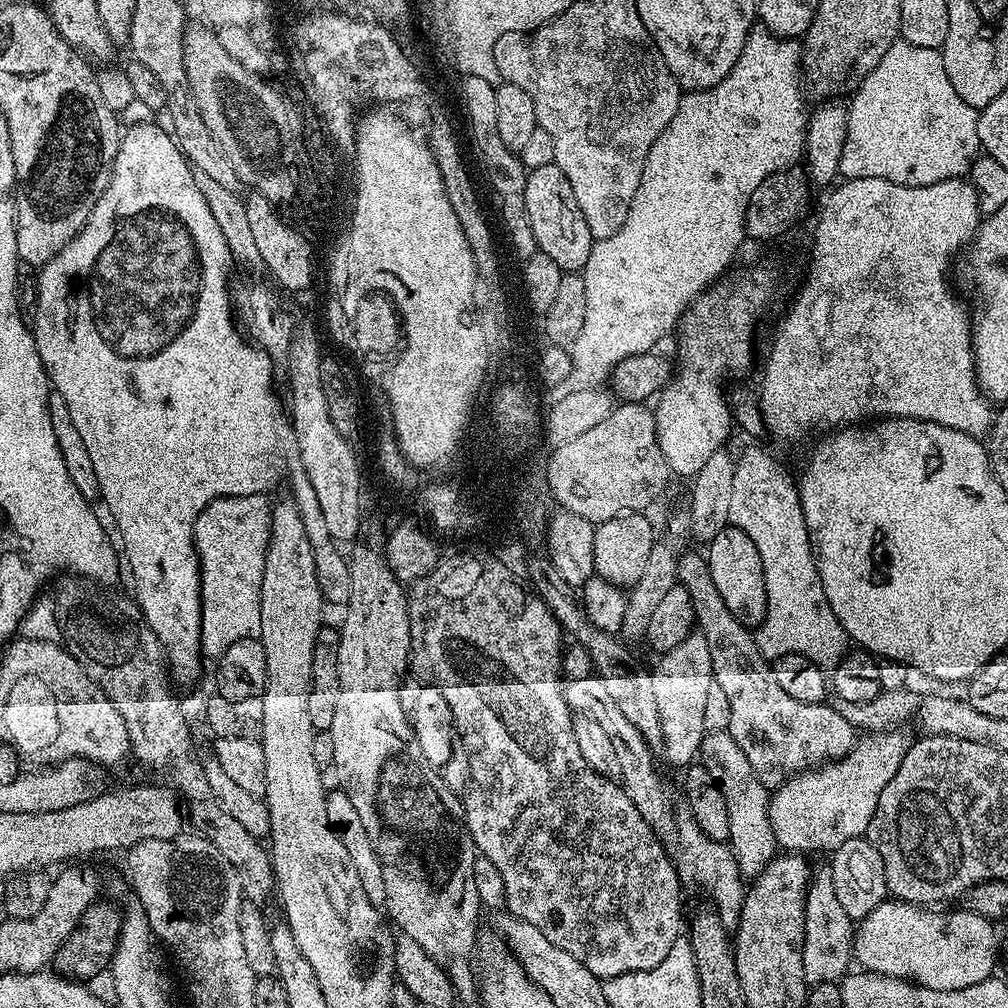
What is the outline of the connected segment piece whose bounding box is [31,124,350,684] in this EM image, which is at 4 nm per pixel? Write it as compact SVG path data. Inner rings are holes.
M136 124L129 132L127 129L121 135L118 154L114 158L112 167L112 177L102 198L98 198L90 218L84 223L83 230L39 269L36 282L38 286L36 322L31 325L31 330L32 337L36 339L38 358L42 358L42 366L48 375L48 383L55 392L62 394L66 407L70 409L70 419L73 420L79 436L82 437L82 443L90 454L90 462L94 464L94 474L98 474L100 500L108 507L108 512L112 515L117 530L120 531L119 543L122 545L122 556L126 561L127 571L128 568L132 571L132 584L136 587L134 593L136 605L140 607L140 613L146 618L150 630L154 630L158 642L164 647L164 658L170 669L171 679L188 684L199 674L200 660L202 661L200 560L196 556L196 546L192 543L192 531L198 514L202 514L202 510L206 510L210 502L214 502L220 496L268 494L264 492L278 487L283 480L288 480L288 488L292 491L290 499L298 510L302 526L306 528L306 538L310 540L314 552L318 586L329 605L347 605L350 598L350 570L345 557L344 560L340 557L338 550L340 548L327 530L326 518L323 517L316 488L308 477L305 461L302 459L302 444L298 439L297 429L296 432L292 429L292 424L288 421L275 390L272 389L273 357L263 348L245 339L234 319L234 300L230 292L228 296L228 271L231 270L232 264L234 265L230 246L221 227L218 226L218 218L214 218L210 206L206 204L206 198L202 196L202 190L198 190L192 165L180 152L175 139L165 129L164 132L156 124Z

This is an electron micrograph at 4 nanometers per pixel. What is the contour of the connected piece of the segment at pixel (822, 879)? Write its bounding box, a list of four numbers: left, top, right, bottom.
[802,871,854,986]

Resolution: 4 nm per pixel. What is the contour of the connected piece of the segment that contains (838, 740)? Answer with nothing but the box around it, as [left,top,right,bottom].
[678,551,857,790]

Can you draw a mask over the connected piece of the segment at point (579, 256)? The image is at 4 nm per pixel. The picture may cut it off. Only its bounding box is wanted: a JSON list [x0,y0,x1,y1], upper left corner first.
[524,162,594,274]

